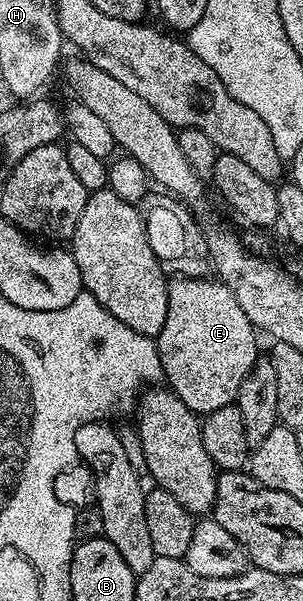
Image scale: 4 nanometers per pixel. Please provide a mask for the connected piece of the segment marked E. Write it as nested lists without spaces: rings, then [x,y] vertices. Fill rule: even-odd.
[[[176,277],[167,287],[167,295],[169,308],[165,324],[157,336],[159,359],[163,365],[166,385],[197,416],[206,416],[217,412],[217,408],[232,405],[239,397],[239,389],[245,376],[249,376],[249,372],[261,357],[259,346],[255,343],[257,331],[254,324],[249,316],[245,316],[241,304],[237,304],[237,296],[233,296],[231,289],[214,277]]]

